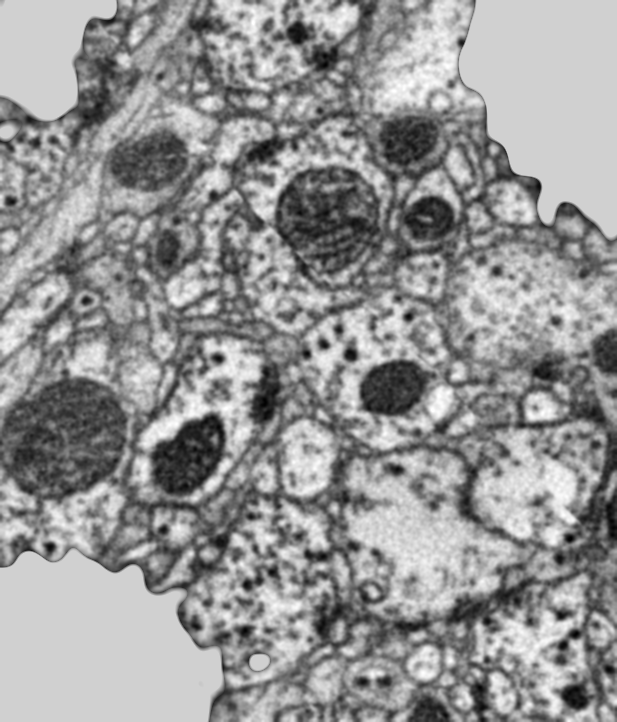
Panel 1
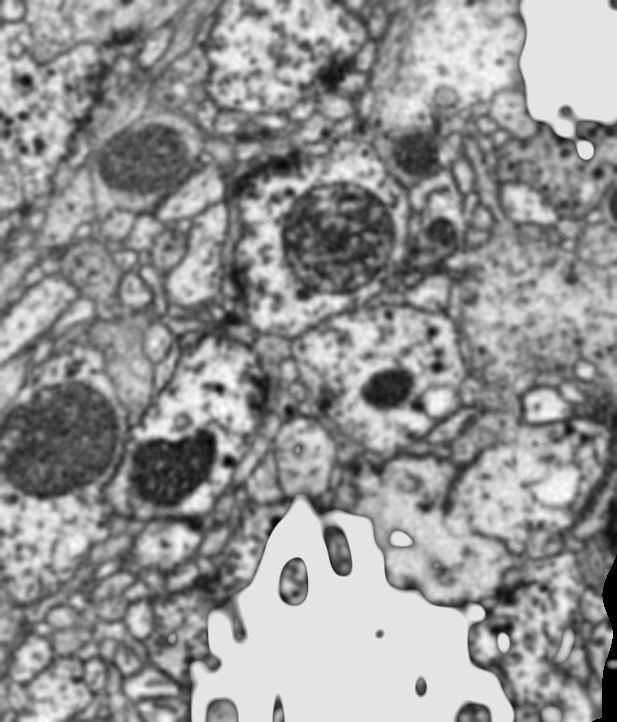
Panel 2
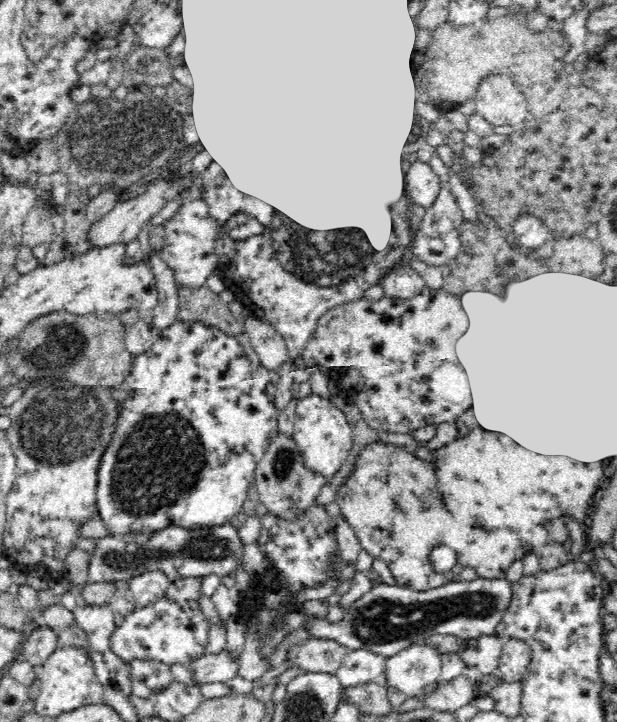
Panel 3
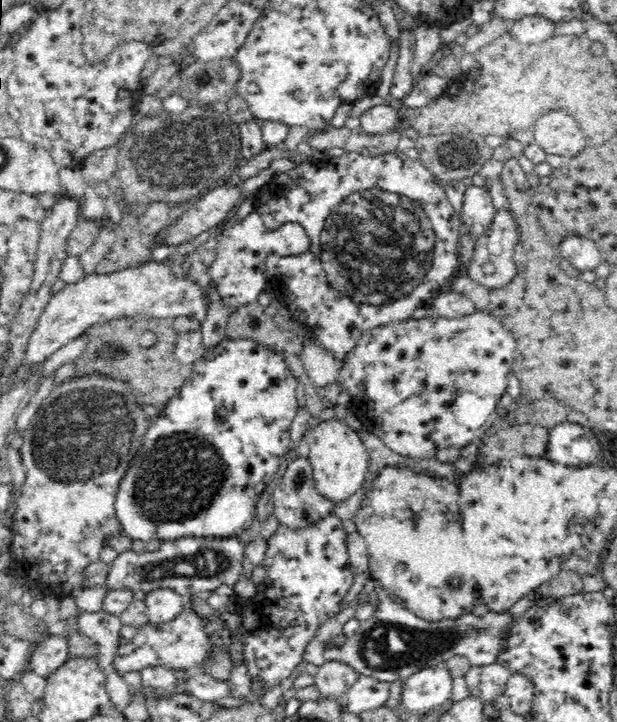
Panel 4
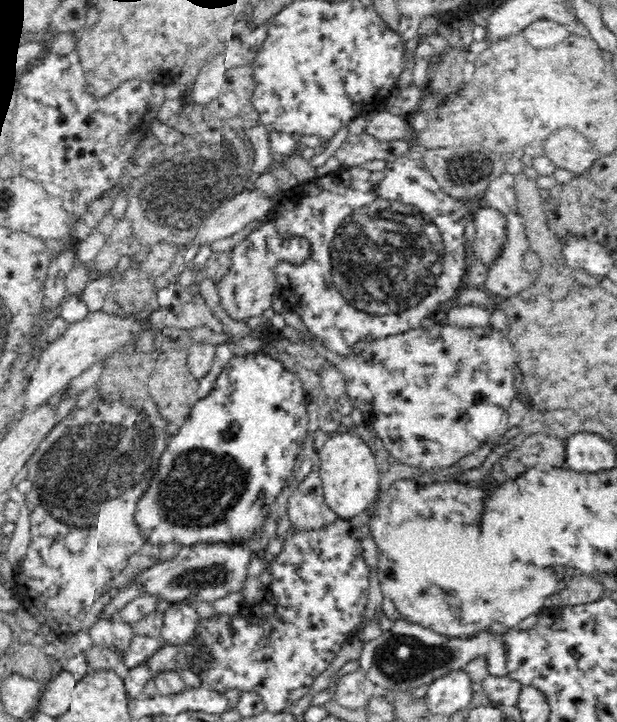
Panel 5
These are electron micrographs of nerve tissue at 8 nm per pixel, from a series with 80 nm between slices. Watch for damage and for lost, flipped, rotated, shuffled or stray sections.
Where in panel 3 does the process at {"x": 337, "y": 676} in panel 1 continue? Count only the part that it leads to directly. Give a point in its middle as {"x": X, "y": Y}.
{"x": 315, "y": 655}

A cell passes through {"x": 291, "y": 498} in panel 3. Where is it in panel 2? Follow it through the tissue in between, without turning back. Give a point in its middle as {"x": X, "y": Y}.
{"x": 262, "y": 487}

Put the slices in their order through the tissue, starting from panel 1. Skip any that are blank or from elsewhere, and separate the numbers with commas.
1, 2, 5, 4, 3

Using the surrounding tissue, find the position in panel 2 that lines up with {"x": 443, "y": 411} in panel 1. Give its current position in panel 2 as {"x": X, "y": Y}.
{"x": 438, "y": 414}

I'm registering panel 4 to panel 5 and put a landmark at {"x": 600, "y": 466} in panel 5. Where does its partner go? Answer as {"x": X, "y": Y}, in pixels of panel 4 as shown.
{"x": 586, "y": 458}

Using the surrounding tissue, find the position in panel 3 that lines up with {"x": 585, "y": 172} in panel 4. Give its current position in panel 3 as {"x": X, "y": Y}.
{"x": 529, "y": 147}

